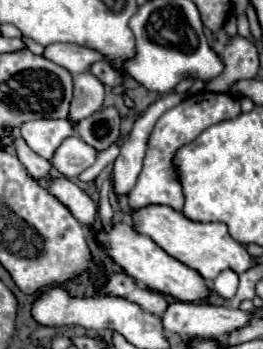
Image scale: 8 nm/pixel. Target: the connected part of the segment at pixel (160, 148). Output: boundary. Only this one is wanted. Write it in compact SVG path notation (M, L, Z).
M202 90L198 94L188 96L186 100L182 100L178 106L166 110L148 140L148 150L144 156L144 168L138 176L138 182L134 186L134 190L128 194L128 206L132 212L146 208L148 204L166 204L170 208L174 208L176 212L182 210L184 206L184 194L182 194L182 186L178 180L178 174L172 166L172 156L174 152L184 146L190 144L200 132L204 132L208 126L224 122L224 120L232 120L236 116L240 116L240 100L236 100L230 94L214 94L210 90Z

